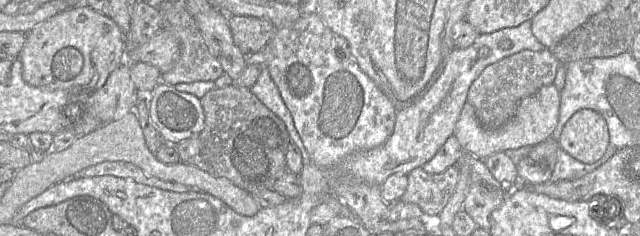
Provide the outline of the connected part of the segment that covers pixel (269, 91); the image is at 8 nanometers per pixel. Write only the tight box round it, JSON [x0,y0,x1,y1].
[250,66,313,165]

